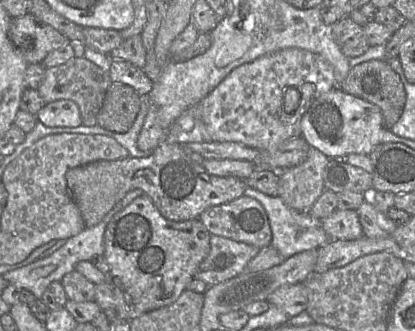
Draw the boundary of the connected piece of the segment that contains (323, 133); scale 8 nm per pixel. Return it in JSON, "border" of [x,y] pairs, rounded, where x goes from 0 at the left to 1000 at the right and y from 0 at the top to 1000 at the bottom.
{"border":[[[807,263],[764,296],[725,360],[728,414],[790,477],[834,465],[889,468],[916,432],[925,387],[916,329]]]}

